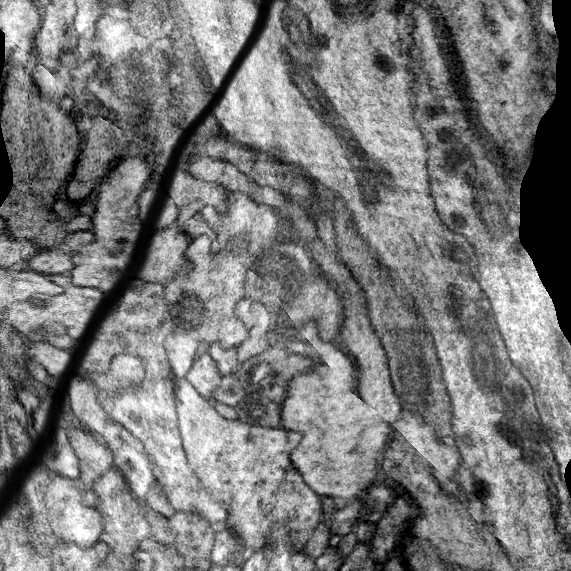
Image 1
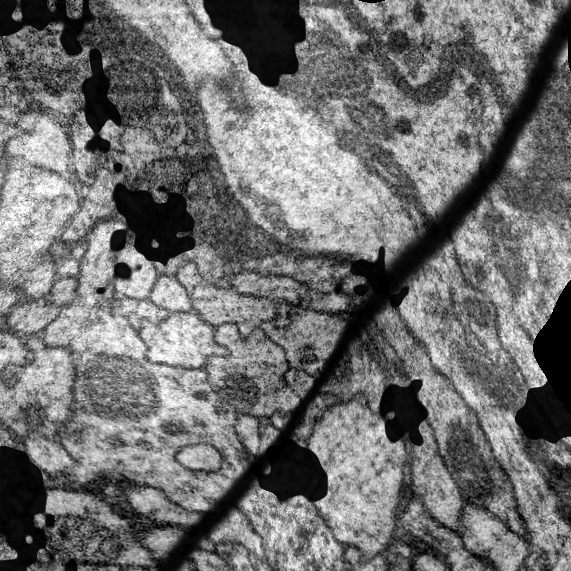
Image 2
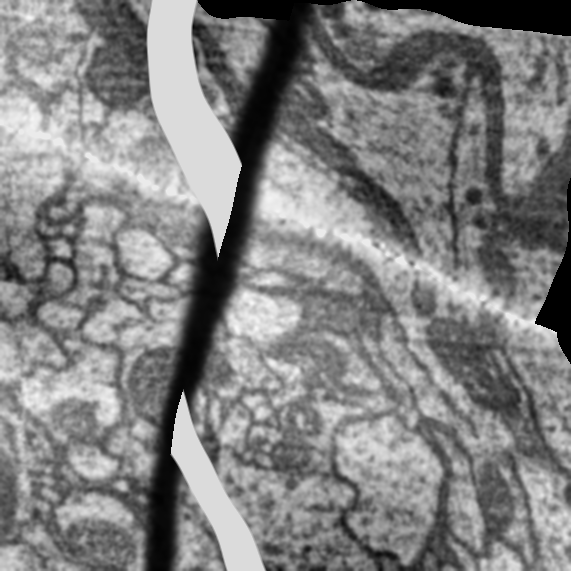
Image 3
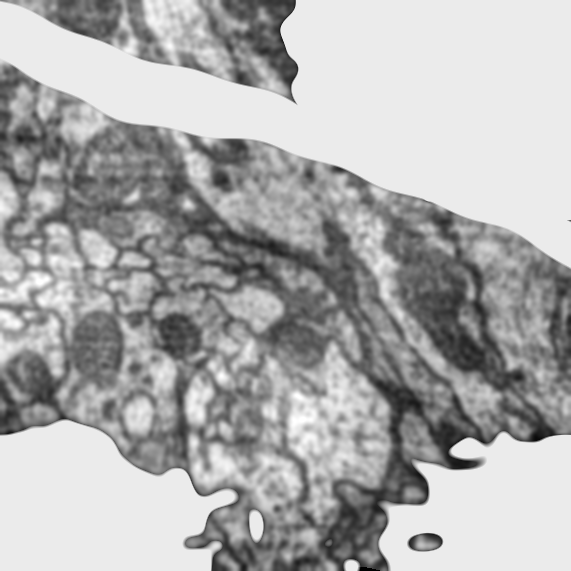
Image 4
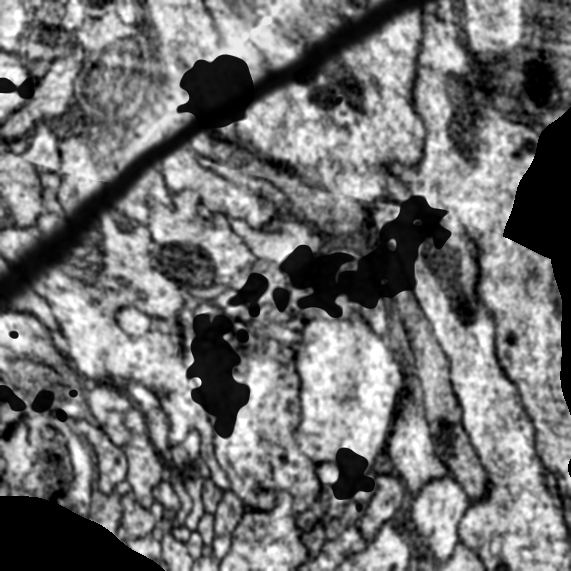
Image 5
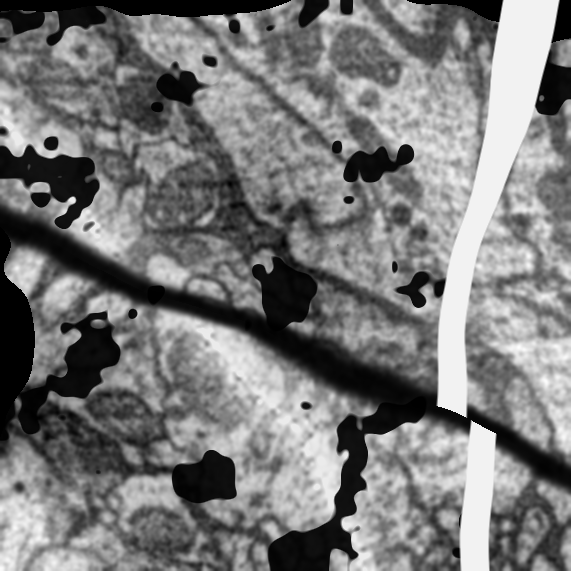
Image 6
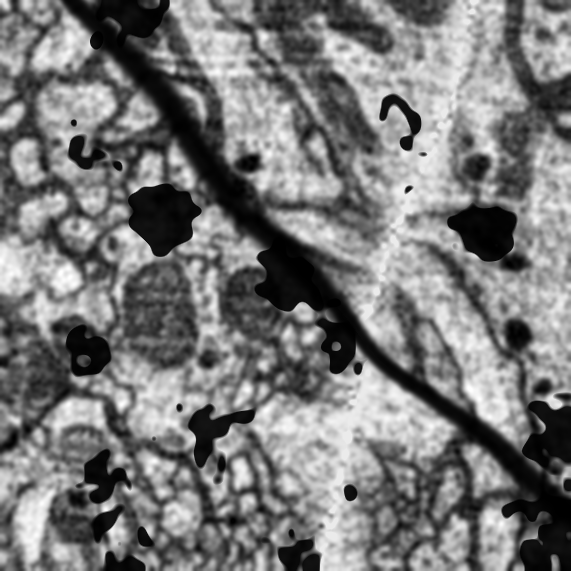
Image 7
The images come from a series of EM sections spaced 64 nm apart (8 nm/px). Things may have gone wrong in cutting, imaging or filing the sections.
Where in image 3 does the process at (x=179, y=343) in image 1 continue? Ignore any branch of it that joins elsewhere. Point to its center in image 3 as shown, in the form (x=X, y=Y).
(x=215, y=409)

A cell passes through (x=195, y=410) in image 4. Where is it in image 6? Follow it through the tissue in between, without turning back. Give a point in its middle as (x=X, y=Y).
(x=304, y=391)

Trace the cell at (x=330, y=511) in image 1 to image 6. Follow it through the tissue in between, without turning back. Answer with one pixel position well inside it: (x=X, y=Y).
(x=448, y=519)

